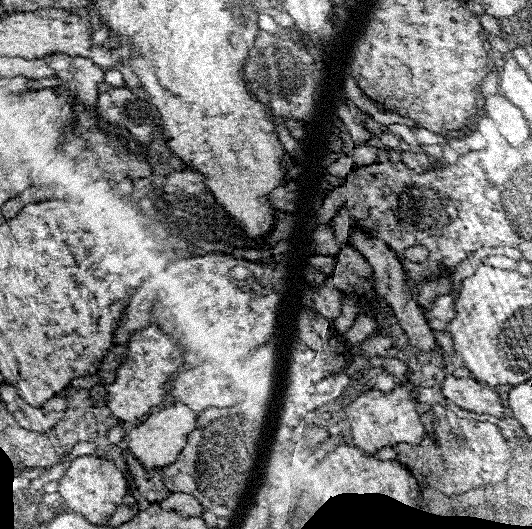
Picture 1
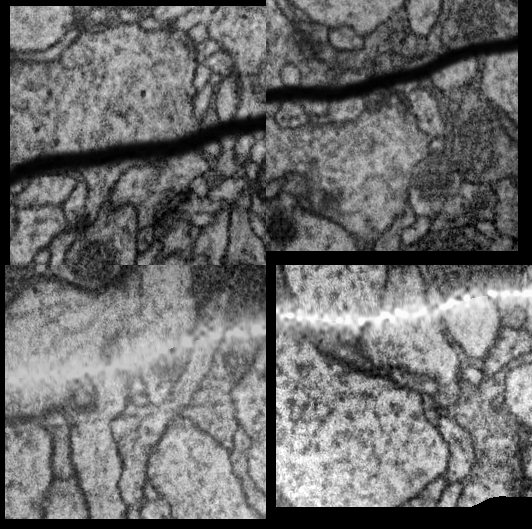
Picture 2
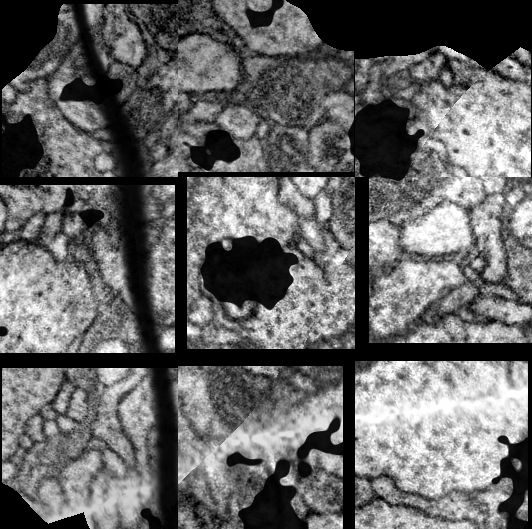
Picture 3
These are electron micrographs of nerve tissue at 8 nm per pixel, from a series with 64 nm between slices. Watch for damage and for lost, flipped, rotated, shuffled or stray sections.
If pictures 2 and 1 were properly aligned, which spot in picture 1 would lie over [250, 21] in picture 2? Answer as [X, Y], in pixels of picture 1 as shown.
[491, 197]

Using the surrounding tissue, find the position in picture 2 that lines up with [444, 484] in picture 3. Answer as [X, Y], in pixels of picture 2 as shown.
[284, 483]

